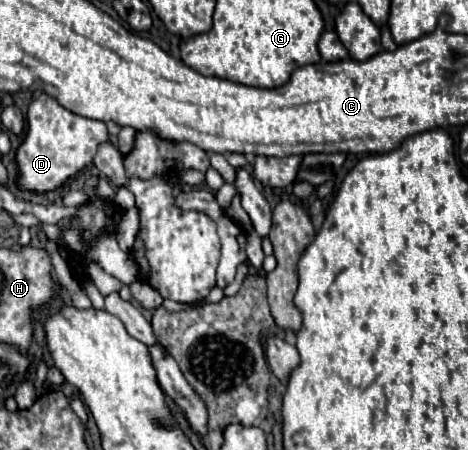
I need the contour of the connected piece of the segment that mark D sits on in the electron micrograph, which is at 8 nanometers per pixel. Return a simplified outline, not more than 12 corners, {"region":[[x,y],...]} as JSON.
{"region":[[40,95],[16,185],[50,193],[108,141],[102,121]]}

